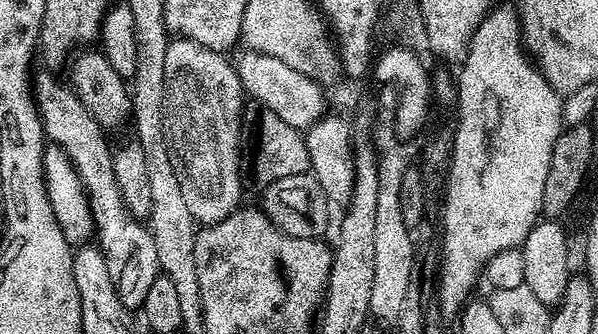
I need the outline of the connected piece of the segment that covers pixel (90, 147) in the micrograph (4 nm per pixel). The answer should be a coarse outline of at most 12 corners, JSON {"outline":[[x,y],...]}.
{"outline":[[36,72],[44,138],[91,199],[109,279],[129,311],[160,276],[150,228],[117,191],[108,134],[70,84]]}

